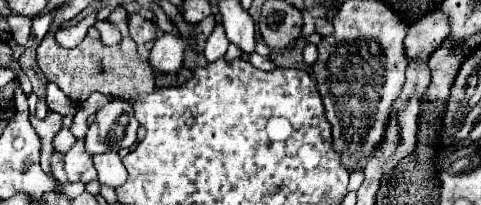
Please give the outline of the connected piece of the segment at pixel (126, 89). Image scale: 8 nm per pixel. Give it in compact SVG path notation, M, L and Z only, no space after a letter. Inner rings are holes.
M91 28L85 40L75 48L61 48L53 34L47 34L37 48L37 64L49 82L55 82L71 102L83 102L89 94L101 92L105 96L123 98L135 102L141 94L151 94L155 90L153 68L137 56L137 44L131 40L127 30L119 30L123 40L117 46L101 46L99 30ZM103 66L101 68L97 68Z

